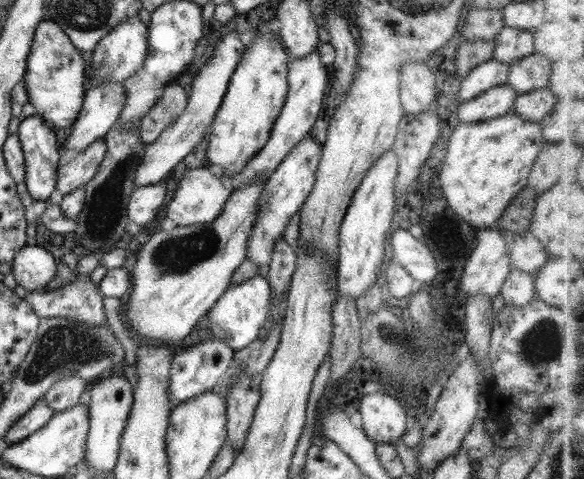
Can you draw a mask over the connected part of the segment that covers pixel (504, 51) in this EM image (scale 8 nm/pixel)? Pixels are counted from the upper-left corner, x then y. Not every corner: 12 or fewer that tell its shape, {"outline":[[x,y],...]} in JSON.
{"outline":[[504,27],[492,59],[505,65],[533,52],[532,31]]}

